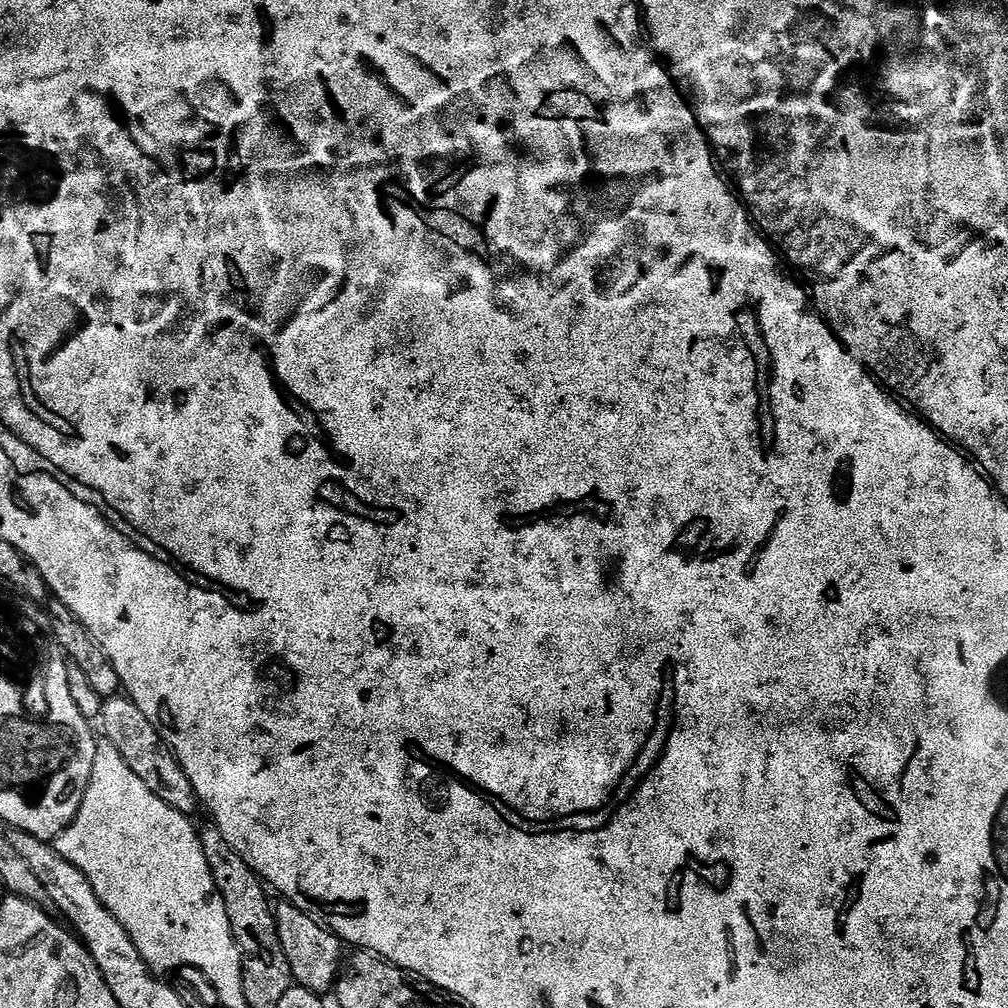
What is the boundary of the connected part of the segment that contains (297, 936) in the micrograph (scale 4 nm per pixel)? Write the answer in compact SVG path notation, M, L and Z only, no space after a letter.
M287 902L275 905L278 938L282 938L282 948L286 950L286 958L290 962L292 979L299 987L309 988L312 992L331 993L342 971L342 961L345 959L345 945L331 927L316 921L317 917L310 912L304 912Z

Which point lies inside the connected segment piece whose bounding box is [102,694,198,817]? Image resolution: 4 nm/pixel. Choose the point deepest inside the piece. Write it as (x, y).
(142, 744)

